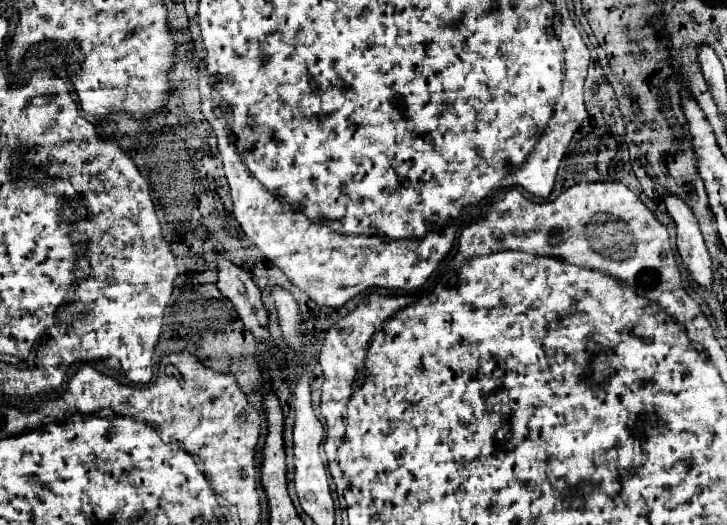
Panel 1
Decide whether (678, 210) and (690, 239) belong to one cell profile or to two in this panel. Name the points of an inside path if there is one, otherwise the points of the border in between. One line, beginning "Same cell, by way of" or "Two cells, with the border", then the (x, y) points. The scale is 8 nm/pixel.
Same cell, by way of (685, 225)

